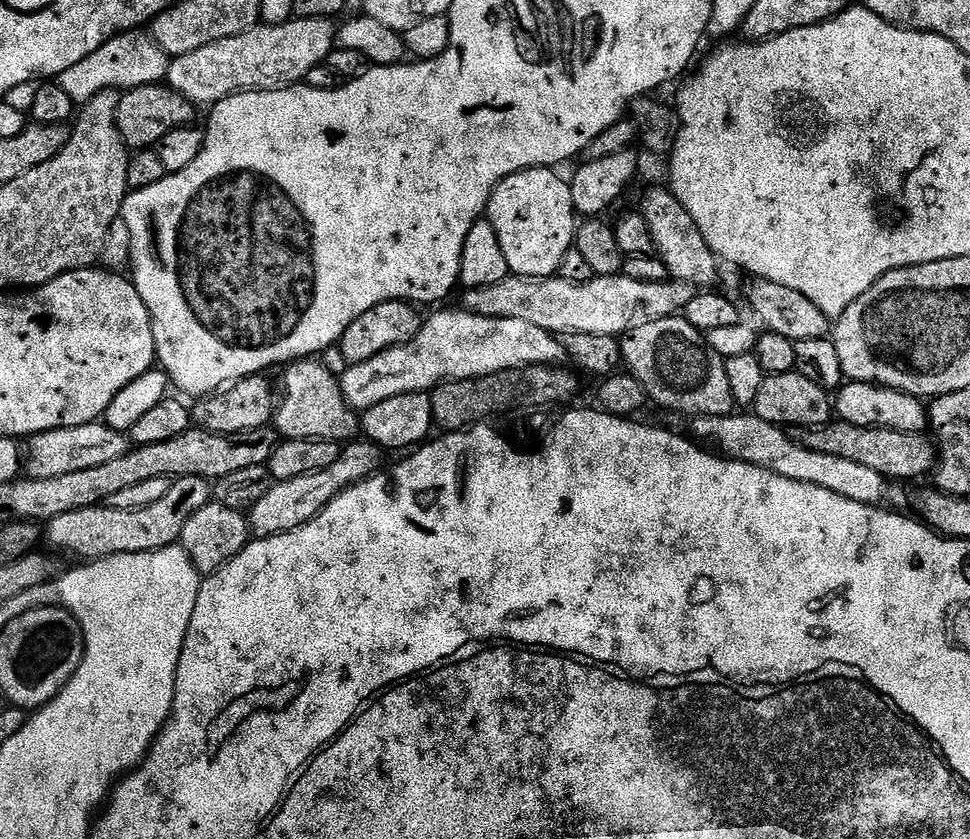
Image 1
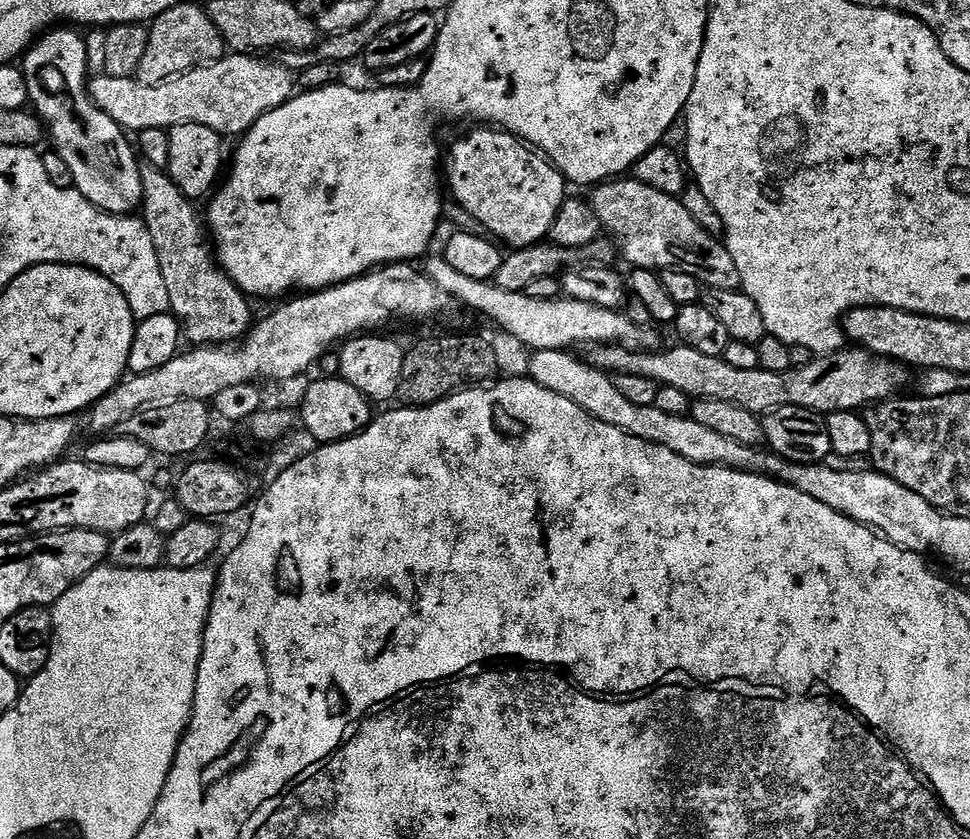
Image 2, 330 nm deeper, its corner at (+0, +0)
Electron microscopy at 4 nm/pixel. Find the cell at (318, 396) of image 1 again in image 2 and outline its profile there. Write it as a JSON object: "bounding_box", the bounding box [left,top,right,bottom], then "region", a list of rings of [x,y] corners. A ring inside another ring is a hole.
{"bounding_box":[140,164,254,346],"region":[[[144,164],[140,177],[144,195],[142,219],[150,230],[150,238],[154,238],[154,250],[158,250],[158,266],[162,266],[162,278],[165,279],[167,294],[170,296],[170,311],[179,323],[181,337],[194,346],[219,346],[242,340],[254,324],[249,306],[251,303],[220,266],[205,221],[201,213],[200,216],[196,213],[197,205],[184,196],[178,186],[174,186],[165,169]]]}

